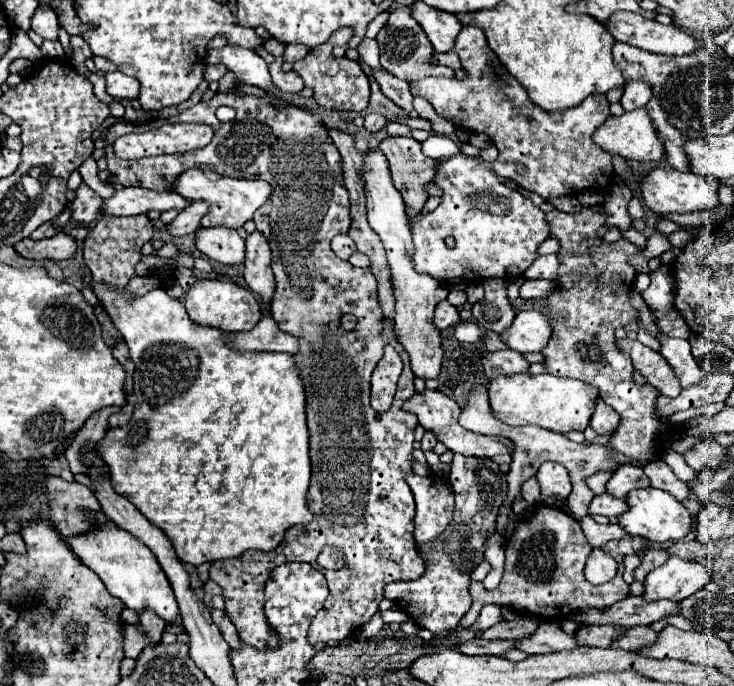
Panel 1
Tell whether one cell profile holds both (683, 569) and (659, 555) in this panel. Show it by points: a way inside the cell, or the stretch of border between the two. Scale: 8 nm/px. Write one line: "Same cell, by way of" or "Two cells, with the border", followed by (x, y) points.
Two cells, with the border (643, 583), (645, 581), (645, 578), (653, 570), (655, 570), (655, 568), (659, 568), (659, 566), (662, 566), (670, 557)

